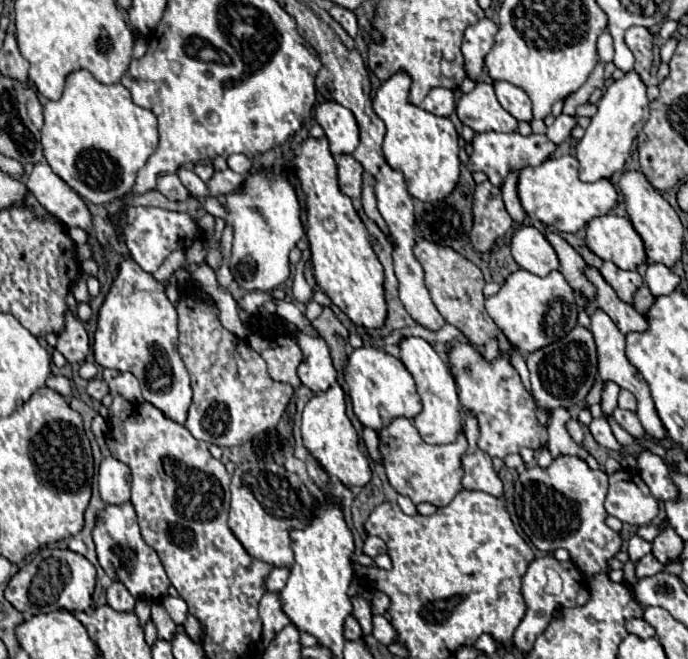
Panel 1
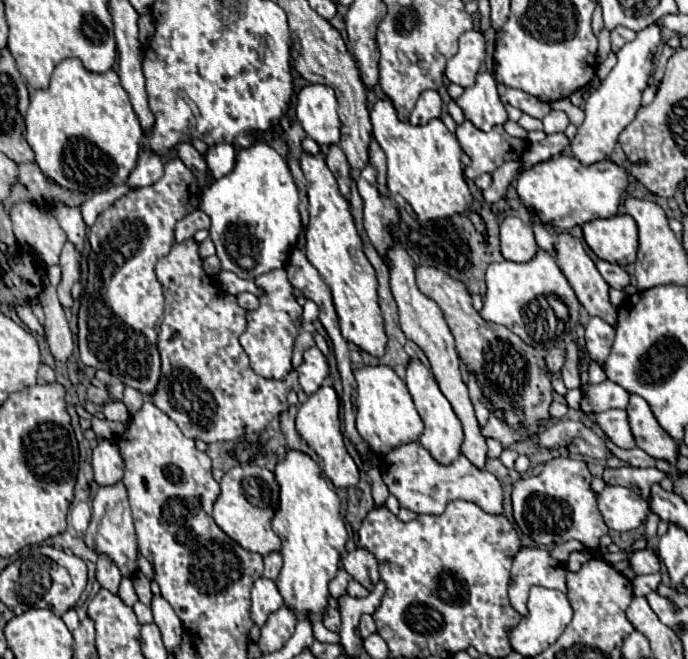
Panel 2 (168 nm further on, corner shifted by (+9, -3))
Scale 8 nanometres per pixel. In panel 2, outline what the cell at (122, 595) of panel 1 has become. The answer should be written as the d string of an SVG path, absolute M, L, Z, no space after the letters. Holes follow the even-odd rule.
M98 556L98 566L96 566L96 580L100 582L100 586L112 594L118 594L118 586L120 586L120 570L112 564L112 560L108 560L108 556Z

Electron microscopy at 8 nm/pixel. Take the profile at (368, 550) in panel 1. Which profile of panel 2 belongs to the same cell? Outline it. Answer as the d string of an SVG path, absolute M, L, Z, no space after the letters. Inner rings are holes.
M356 548L342 562L344 562L346 572L354 580L358 580L368 592L374 590L374 586L380 580L380 576L378 576L378 562L376 562L372 552L368 552L366 548Z

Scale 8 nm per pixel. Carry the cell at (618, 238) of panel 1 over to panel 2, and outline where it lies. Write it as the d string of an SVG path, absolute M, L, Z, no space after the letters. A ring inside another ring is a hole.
M632 216L596 218L582 226L588 248L606 262L628 266L636 262L638 252L638 230Z

